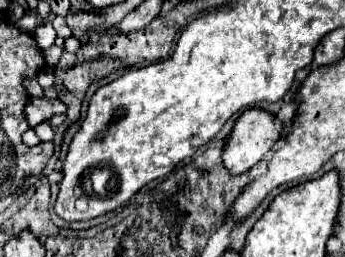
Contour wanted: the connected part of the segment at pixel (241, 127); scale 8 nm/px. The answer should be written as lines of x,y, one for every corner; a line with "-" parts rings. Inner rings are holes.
257,108
241,112
241,116
235,120
235,126
233,126
225,146
223,146
223,154
221,154
223,166
233,176
249,172
255,164
261,162
261,158
277,144
277,140
281,136
283,136
283,122
279,122
273,114
257,110

